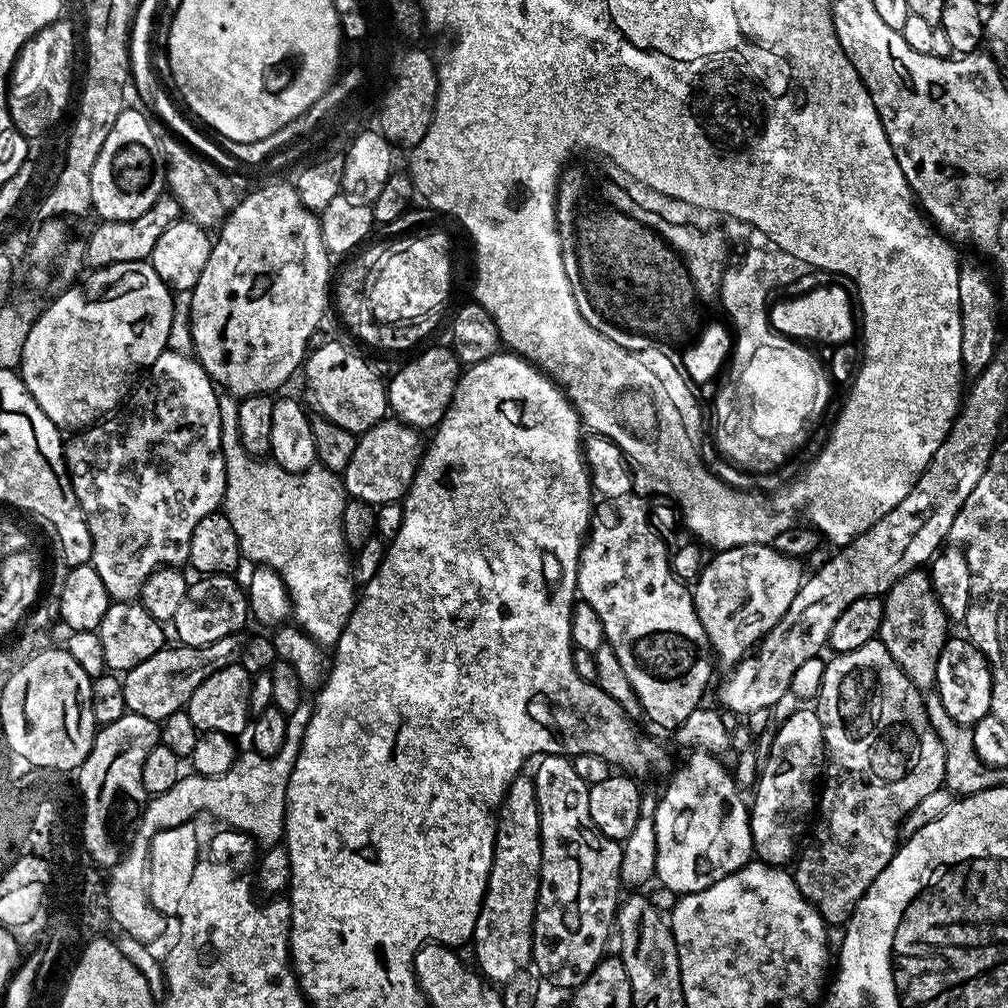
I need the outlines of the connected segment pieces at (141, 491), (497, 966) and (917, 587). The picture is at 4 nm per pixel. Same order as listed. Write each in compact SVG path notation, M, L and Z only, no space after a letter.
M166 350L162 354L158 354L158 358L154 358L154 362L143 373L139 383L131 389L126 403L119 411L69 436L72 437L67 437L64 446L64 461L68 467L68 480L72 483L72 495L82 506L82 510L86 514L86 522L90 526L91 566L94 570L98 570L98 578L102 578L102 583L106 585L109 601L135 601L140 595L142 586L150 578L150 574L154 574L154 570L188 564L190 538L194 538L194 526L198 526L198 522L202 522L202 518L206 518L223 505L226 490L226 462L222 450L222 418L220 417L220 396L217 385L212 383L212 379L206 374L206 370L200 365L195 355Z
M521 774L509 784L504 806L496 817L494 858L486 894L470 948L476 951L475 967L493 985L502 986L514 974L525 971L532 964L532 927L540 889L542 866L542 838L540 811L536 801L536 782L531 775Z
M917 570L898 578L894 586L883 597L884 608L882 626L880 627L879 639L890 652L890 656L898 662L904 673L914 682L920 691L929 691L936 682L938 654L941 653L942 646L948 639L946 630L950 627L950 622L938 605L937 596L934 594L931 575L927 571Z

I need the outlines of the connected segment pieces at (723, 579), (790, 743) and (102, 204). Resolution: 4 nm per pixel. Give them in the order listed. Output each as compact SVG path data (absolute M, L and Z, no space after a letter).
M747 544L741 548L726 548L715 553L716 556L707 561L702 568L698 579L695 581L694 587L692 588L692 601L694 606L698 610L698 618L702 622L702 630L706 630L708 635L708 641L712 647L715 659L724 667L724 670L731 670L735 668L736 663L739 660L744 659L745 656L749 655L763 641L766 633L779 622L786 614L786 610L790 610L790 602L794 602L794 598L800 593L800 587L804 585L806 579L806 571L802 566L803 563L799 559L787 556L786 554L779 553L778 550L772 547L771 544Z
M800 706L797 712L790 713L781 722L768 748L768 757L763 757L760 779L751 797L753 800L750 800L750 830L755 859L784 866L789 863L788 859L791 861L797 855L801 847L800 835L804 832L804 819L811 812L813 815L818 804L818 781L825 760L822 722L815 707Z
M126 106L122 114L118 114L114 130L110 130L106 142L102 142L102 154L98 154L98 162L94 162L94 170L90 174L92 212L100 215L101 221L130 222L134 218L139 218L142 214L146 214L146 210L150 210L150 206L154 206L154 202L158 202L158 198L166 192L160 137L157 129L152 129L152 124L148 121L149 113L139 107L136 108Z

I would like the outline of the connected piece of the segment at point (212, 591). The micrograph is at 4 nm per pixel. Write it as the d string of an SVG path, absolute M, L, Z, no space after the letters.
M222 572L201 575L200 580L193 579L186 590L186 598L178 606L178 614L170 622L171 627L176 627L176 636L181 645L186 648L201 648L210 646L227 636L235 636L241 631L240 627L250 620L248 593L242 584L238 584L233 575Z

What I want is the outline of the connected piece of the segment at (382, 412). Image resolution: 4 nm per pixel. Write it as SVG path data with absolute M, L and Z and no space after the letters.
M328 340L318 344L309 351L302 365L302 377L308 383L313 406L320 411L317 413L353 434L370 430L379 420L385 419L390 412L386 380L374 374L368 360L347 348L342 341Z

